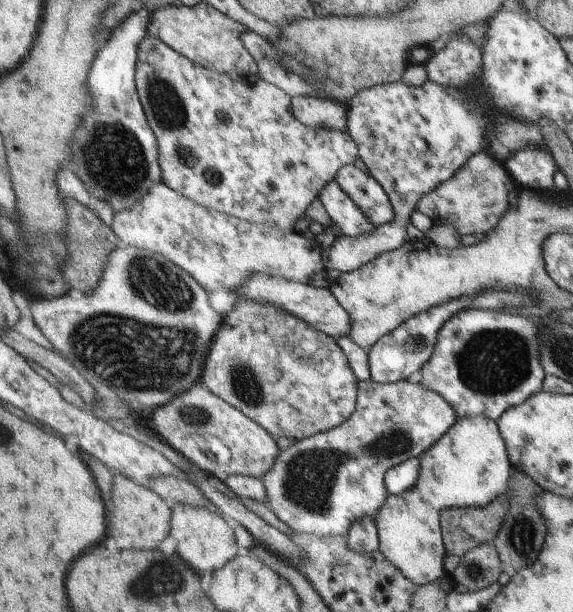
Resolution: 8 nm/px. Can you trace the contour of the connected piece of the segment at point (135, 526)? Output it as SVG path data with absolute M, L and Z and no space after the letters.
M122 473L114 474L113 506L109 512L111 536L117 540L117 544L121 544L121 548L155 550L174 531L174 510L169 508L169 504L156 491L138 484Z

